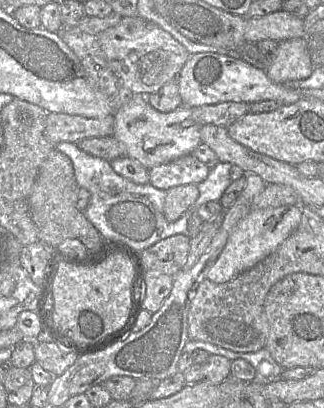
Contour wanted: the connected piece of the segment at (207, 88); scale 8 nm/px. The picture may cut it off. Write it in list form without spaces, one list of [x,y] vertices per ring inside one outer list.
[[[213,52],[192,54],[176,80],[179,85],[182,106],[188,108],[223,102],[251,104],[265,100],[273,100],[286,105],[295,103],[301,98],[300,90],[291,85],[273,82],[266,71],[250,65],[236,55]]]

